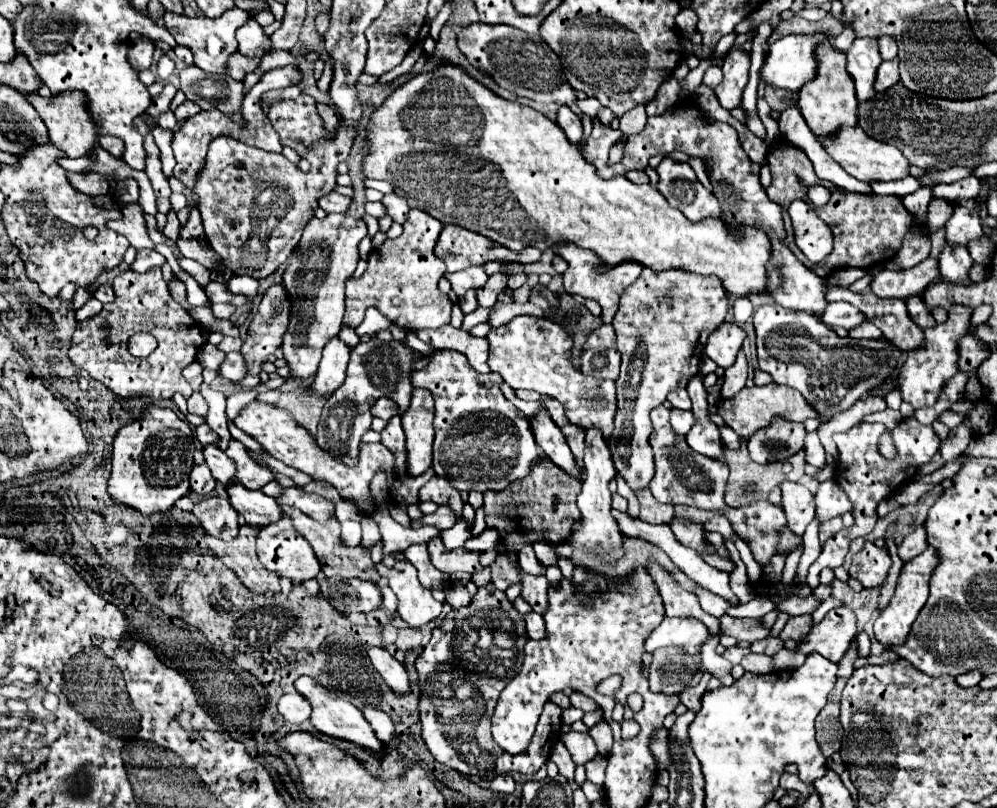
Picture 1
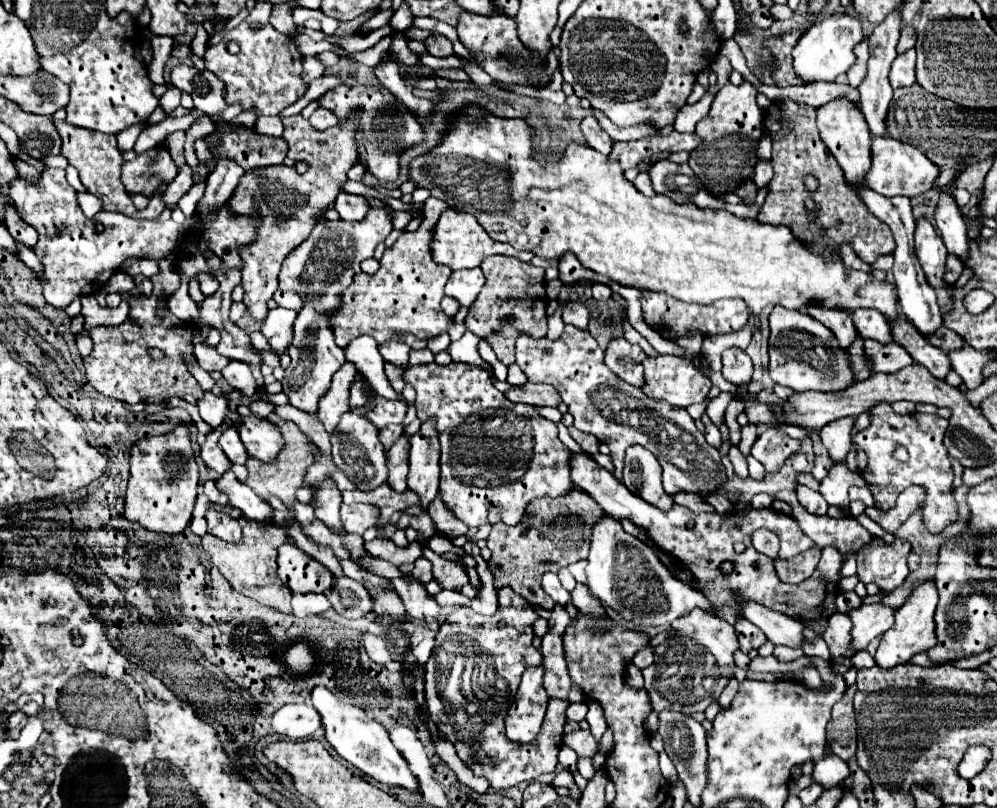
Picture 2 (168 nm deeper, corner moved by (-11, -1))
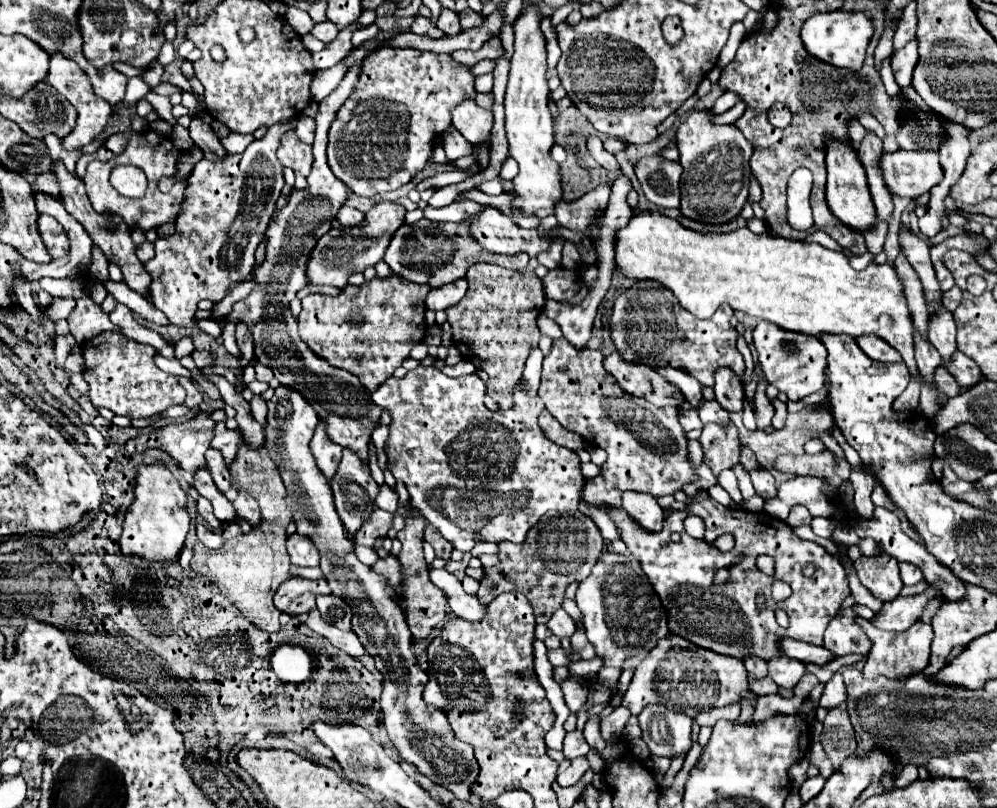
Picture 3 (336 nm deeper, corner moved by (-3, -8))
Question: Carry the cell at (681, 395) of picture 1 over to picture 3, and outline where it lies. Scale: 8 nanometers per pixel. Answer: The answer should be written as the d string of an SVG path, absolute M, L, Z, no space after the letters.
M715 484L709 490L709 495L712 499L726 507L736 507L736 504L730 498L729 494L719 485Z

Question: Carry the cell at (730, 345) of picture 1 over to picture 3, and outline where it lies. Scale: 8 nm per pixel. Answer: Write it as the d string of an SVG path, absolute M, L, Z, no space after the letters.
M716 370L714 374L714 392L716 392L716 400L720 406L724 406L730 412L736 412L742 408L742 400L744 400L744 390L742 390L742 382L740 378L732 372L732 370Z

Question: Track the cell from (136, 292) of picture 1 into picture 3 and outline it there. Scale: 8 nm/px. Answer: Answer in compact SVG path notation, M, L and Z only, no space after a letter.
M102 332L82 344L82 354L86 358L84 380L90 388L90 402L96 408L108 408L114 414L128 418L148 418L152 414L164 412L168 406L184 404L186 392L176 382L176 377L168 375L154 364L154 346L140 344L136 340L124 340L114 332Z

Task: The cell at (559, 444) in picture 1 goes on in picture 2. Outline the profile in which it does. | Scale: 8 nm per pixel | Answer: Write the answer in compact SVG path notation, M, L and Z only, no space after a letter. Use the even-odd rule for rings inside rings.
M574 455L574 467L572 467L572 479L574 483L584 489L590 497L596 499L596 503L610 515L612 519L630 519L636 527L646 531L648 539L654 543L658 551L664 551L666 555L674 557L682 567L692 571L692 579L696 583L696 589L704 593L704 597L712 603L712 609L708 613L728 621L730 625L736 625L736 619L742 615L742 607L736 601L736 595L746 601L756 601L764 607L770 607L774 611L780 611L792 619L802 621L806 627L822 635L826 631L830 615L836 613L836 591L840 581L840 569L842 569L842 555L836 547L824 547L822 559L818 563L818 569L812 573L810 579L806 579L800 585L788 585L782 583L776 577L772 559L766 555L760 555L752 547L752 533L760 527L766 527L774 531L780 539L780 557L792 557L796 553L802 553L810 547L814 547L814 541L800 529L800 525L774 509L752 509L744 519L738 519L736 513L692 513L686 507L674 505L670 511L658 511L656 507L650 507L644 499L638 499L638 495L626 491L626 487L614 479L610 471L600 467L592 457L586 455ZM688 521L694 521L694 527L688 527ZM738 527L738 529L736 529ZM744 541L746 551L742 555L734 553L734 543ZM730 559L734 563L734 573L724 575L720 571L720 563ZM758 563L758 567L752 567Z

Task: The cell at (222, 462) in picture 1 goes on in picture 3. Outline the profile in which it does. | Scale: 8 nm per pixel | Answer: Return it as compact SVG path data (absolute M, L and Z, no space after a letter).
M202 412L198 418L188 420L184 424L168 424L164 428L154 428L148 434L142 434L138 438L128 440L126 450L128 454L140 454L146 448L162 448L166 450L184 470L194 472L194 470L204 470L206 468L206 460L204 460L204 452L210 446L210 438L214 434L214 420L210 420L210 412Z

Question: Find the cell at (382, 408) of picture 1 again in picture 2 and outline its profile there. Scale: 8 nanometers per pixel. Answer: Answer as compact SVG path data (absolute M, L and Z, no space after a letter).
M376 395L376 399L372 397L372 401L374 401L374 405L366 413L366 417L378 429L382 429L384 425L390 425L390 423L402 423L404 421L406 405L402 401L388 401L388 399L380 397L380 395Z

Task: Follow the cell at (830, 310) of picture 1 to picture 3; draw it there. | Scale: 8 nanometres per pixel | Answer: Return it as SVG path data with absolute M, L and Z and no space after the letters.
M864 334L862 338L856 338L858 346L862 348L862 352L872 358L872 360L878 360L878 362L900 362L900 354L892 348L892 346L886 346L886 342L882 342L880 338L874 338L874 334Z

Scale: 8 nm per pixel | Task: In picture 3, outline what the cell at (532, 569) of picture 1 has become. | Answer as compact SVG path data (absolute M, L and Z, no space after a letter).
M558 608L554 614L552 614L552 618L550 618L550 622L546 624L550 630L552 630L552 634L554 636L572 636L572 632L576 630L576 626L574 626L574 620L570 618L570 614L564 610L564 608Z

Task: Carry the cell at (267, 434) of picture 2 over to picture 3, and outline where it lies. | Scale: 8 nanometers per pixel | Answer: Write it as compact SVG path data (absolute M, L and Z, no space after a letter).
M218 422L214 428L214 438L212 438L212 448L218 448L224 454L224 462L232 464L240 446L242 446L242 434L238 430L228 430L224 422Z

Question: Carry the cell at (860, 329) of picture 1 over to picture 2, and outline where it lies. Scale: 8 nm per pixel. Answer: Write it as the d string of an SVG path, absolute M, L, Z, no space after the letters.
M864 341L864 353L874 361L874 371L898 371L906 365L912 365L912 357L904 347L898 347L898 343L878 345L874 341Z

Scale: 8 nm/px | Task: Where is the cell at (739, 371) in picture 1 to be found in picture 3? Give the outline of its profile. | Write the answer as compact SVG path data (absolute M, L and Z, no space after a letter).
M732 420L726 426L706 424L700 436L700 444L704 448L704 462L718 476L726 468L734 468L740 456L740 438Z

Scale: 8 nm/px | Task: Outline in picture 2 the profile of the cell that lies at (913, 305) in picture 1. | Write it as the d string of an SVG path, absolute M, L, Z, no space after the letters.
M942 327L942 331L938 331L938 335L930 335L928 339L934 347L940 347L944 351L956 351L964 347L964 339L960 335L954 335L954 331L950 331L948 327Z

